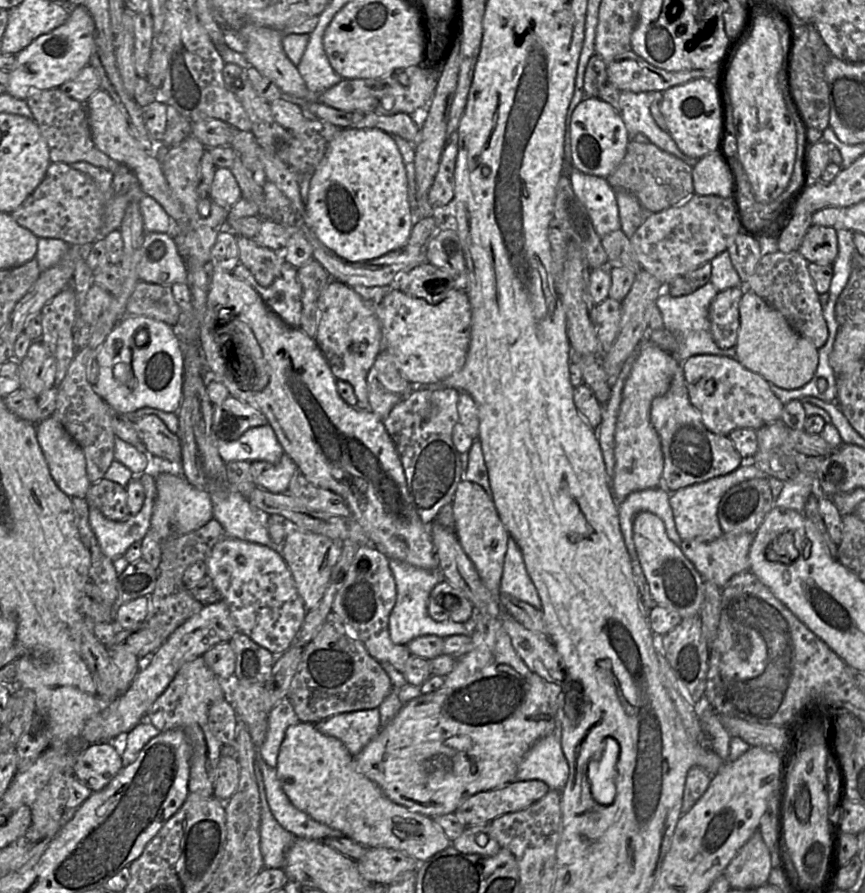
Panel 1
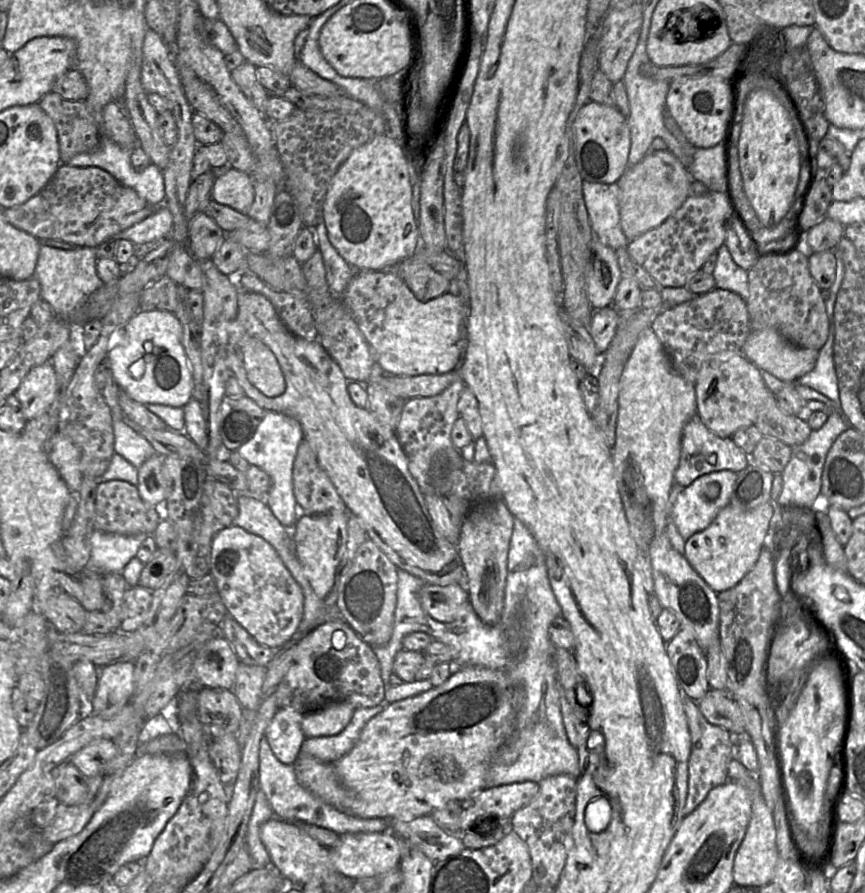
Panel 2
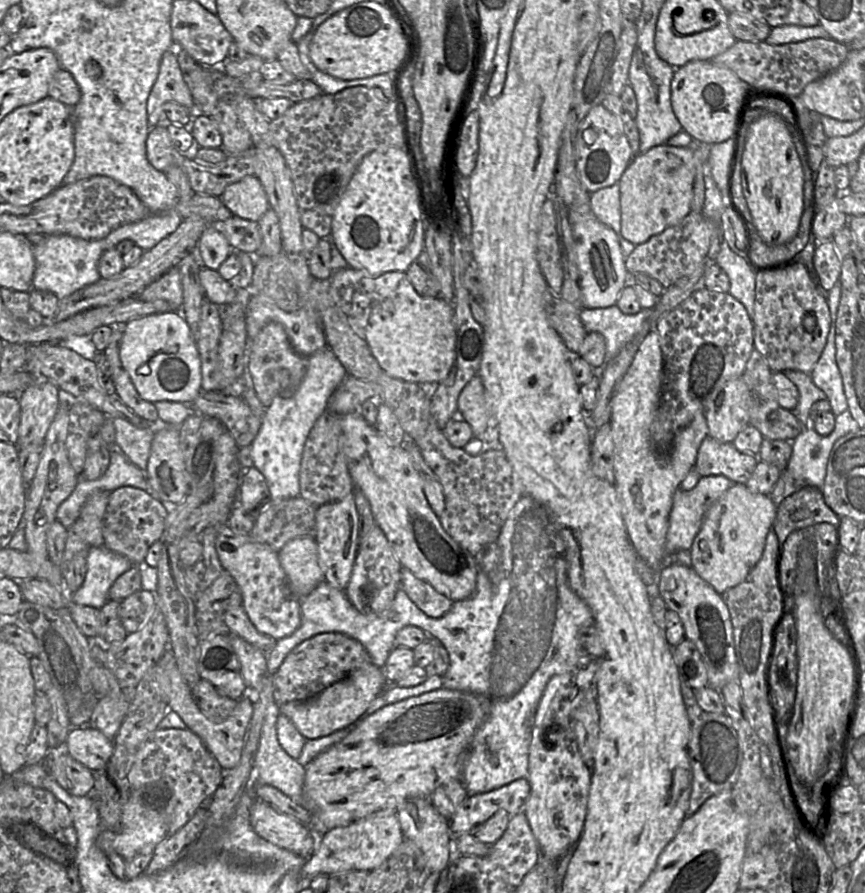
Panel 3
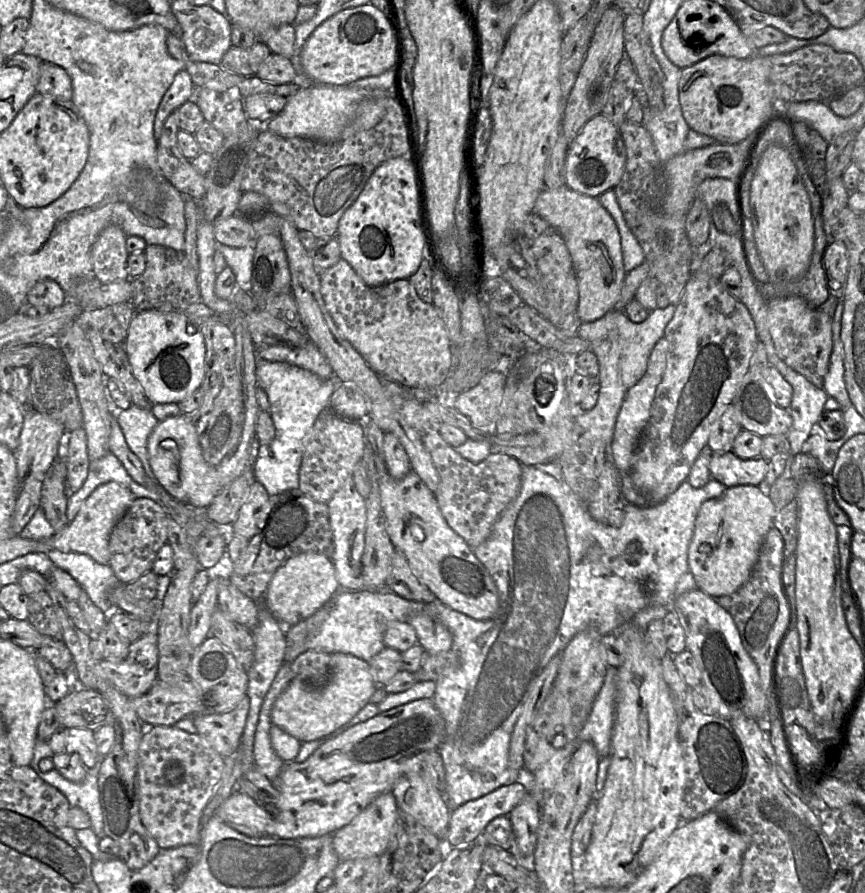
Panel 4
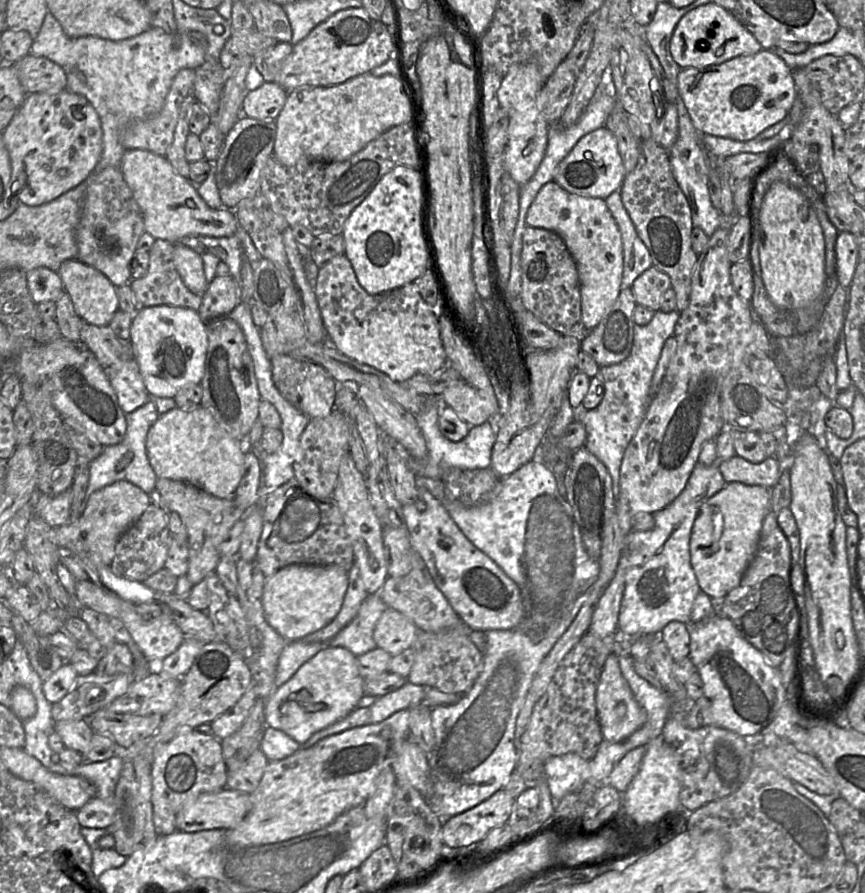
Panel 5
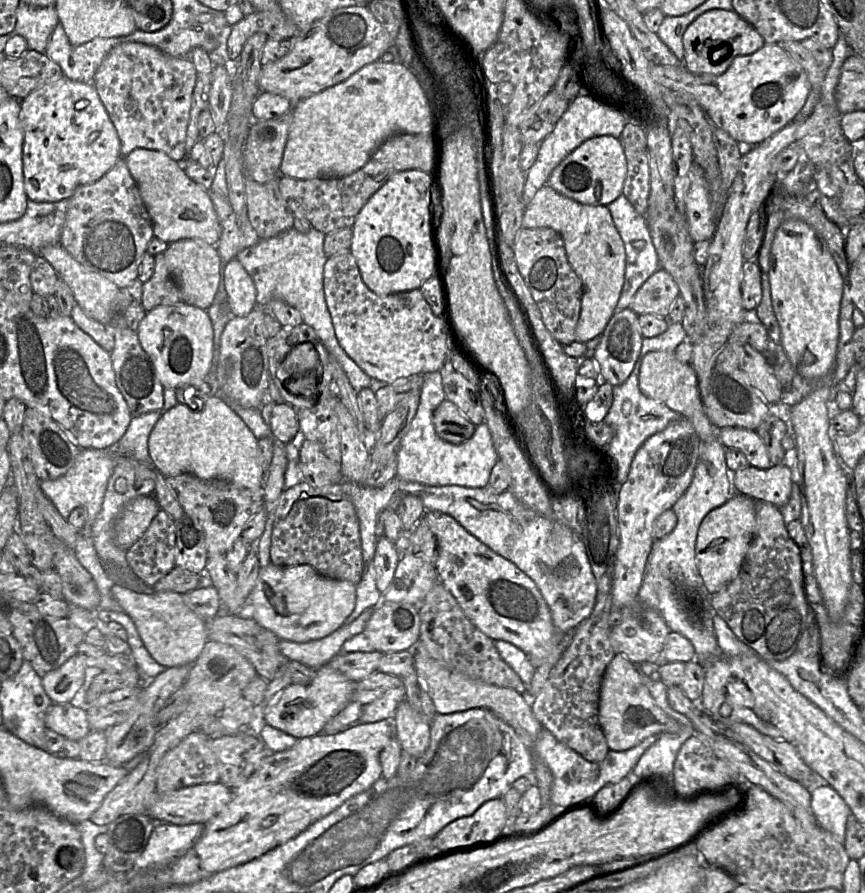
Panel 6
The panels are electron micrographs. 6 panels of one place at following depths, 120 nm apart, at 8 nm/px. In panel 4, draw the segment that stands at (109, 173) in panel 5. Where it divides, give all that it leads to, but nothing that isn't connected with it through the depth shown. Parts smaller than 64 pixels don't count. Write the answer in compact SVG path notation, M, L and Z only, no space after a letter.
M110 224L99 234L91 248L94 275L101 283L129 278L126 249L127 235L121 227Z

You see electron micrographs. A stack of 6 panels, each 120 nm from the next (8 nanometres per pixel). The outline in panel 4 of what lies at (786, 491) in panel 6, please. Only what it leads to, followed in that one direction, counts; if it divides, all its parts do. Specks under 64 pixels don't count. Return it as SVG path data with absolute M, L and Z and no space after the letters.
M733 451L712 452L709 470L711 479L721 482L726 487L758 486L763 482L768 471L768 460L761 456L754 459L742 459Z

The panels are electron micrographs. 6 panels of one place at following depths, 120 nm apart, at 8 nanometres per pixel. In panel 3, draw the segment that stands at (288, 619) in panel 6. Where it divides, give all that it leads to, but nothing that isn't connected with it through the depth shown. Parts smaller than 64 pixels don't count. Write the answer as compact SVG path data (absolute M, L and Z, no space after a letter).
M298 537L288 541L278 552L278 557L289 587L296 597L308 595L324 581L313 538Z

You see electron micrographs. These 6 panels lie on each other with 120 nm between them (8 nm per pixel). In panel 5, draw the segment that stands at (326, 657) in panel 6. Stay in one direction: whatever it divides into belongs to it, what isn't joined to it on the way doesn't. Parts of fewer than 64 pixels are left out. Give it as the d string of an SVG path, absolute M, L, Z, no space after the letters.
M289 642L278 660L274 688L277 689L282 686L304 663L327 647L329 647L328 642Z

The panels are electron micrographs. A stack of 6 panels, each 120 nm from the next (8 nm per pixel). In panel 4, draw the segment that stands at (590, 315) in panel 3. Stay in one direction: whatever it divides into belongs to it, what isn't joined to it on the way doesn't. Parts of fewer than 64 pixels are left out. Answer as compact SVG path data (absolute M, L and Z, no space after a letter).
M672 304L663 309L656 308L649 312L643 322L634 323L623 310L614 308L598 320L581 322L577 329L577 335L590 343L591 350L597 357L599 364L597 382L600 390L597 403L591 410L578 411L577 407L574 421L582 431L588 430L605 442L607 460L611 460L609 446L625 395L645 374L651 351L655 344L664 337L665 328L673 318L675 309Z

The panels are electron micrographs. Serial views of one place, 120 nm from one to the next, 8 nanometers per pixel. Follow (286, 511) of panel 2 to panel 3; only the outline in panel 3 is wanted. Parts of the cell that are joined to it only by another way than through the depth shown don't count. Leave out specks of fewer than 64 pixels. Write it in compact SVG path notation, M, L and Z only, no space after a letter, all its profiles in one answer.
M328 347L307 359L307 371L297 391L290 398L273 399L250 445L253 467L264 476L270 500L299 496L299 471L306 439L317 419L327 412L330 397L347 377L345 368Z

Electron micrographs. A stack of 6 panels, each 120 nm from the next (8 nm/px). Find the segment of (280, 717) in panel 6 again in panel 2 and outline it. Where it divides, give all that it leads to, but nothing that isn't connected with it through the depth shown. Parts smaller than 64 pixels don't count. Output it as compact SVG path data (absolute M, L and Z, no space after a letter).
M332 702L303 715L301 729L306 738L339 734L349 724L356 709L345 702Z

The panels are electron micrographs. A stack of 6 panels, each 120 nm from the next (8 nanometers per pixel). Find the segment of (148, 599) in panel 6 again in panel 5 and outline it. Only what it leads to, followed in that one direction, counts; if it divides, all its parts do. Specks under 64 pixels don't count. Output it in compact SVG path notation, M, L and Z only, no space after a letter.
M90 580L76 582L76 597L86 608L89 607L109 618L118 618L129 631L133 641L150 662L160 662L174 653L185 639L184 633L159 607L152 603L134 604L108 593Z

